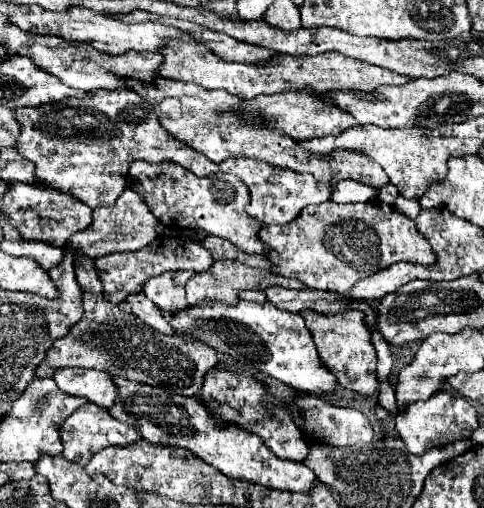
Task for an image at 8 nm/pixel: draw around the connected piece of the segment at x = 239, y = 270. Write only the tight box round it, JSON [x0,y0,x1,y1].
[187,260,303,306]

